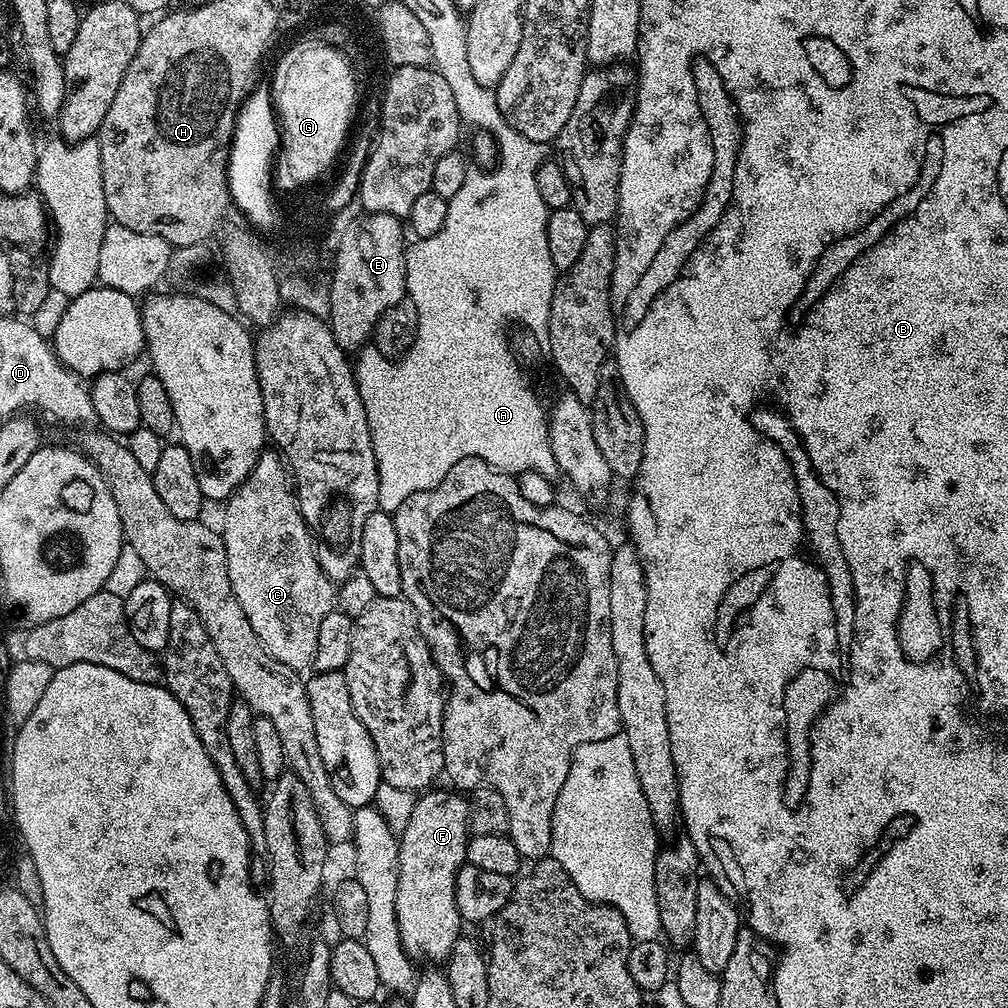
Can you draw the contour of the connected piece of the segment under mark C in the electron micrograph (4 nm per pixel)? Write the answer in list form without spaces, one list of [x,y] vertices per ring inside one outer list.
[[[271,451],[260,453],[254,470],[250,470],[248,477],[223,505],[222,535],[226,546],[226,566],[234,598],[238,598],[238,606],[242,606],[242,611],[246,613],[246,622],[254,626],[258,642],[262,642],[265,650],[278,662],[297,670],[308,670],[312,668],[314,650],[318,650],[318,629],[322,626],[322,618],[333,612],[338,592],[334,582],[326,578],[322,566],[318,566],[317,545],[300,513],[289,469],[285,461]]]

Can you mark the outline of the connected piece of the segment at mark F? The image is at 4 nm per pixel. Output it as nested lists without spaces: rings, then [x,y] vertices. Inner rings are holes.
[[[456,790],[436,791],[425,791],[417,799],[414,814],[410,814],[410,822],[406,822],[406,830],[398,833],[398,902],[395,910],[402,946],[413,962],[447,961],[454,942],[462,936],[462,921],[456,908],[456,875],[468,855],[468,801]]]

